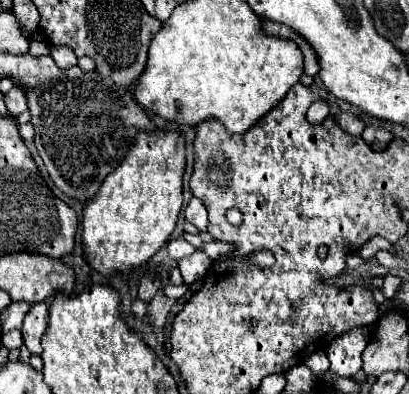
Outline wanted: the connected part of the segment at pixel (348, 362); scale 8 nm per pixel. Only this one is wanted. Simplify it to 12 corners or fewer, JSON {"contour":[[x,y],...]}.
{"contour":[[351,329],[327,349],[330,370],[353,377],[361,369],[367,329]]}

